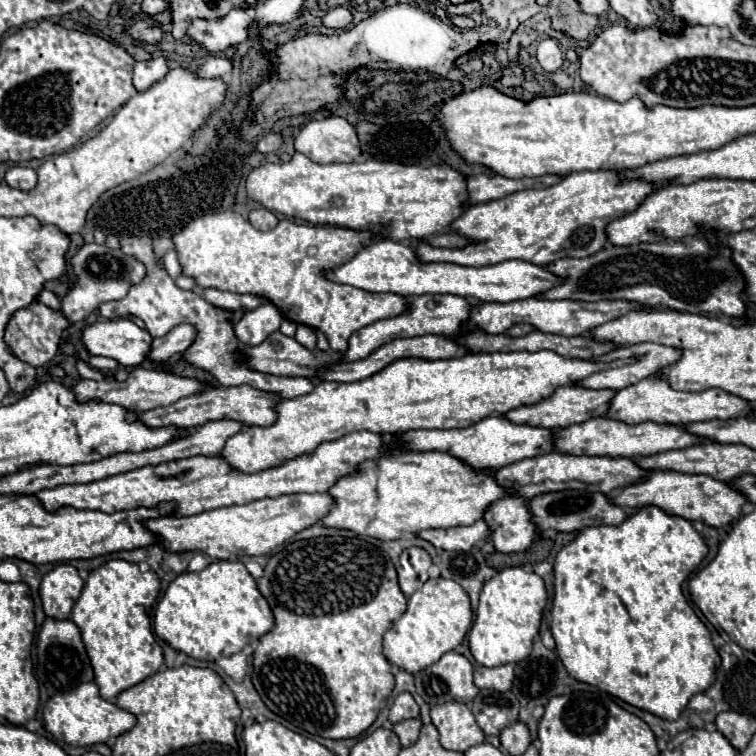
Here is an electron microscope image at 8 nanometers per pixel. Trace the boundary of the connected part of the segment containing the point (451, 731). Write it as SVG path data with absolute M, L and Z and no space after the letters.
M448 701L432 707L430 717L440 731L440 743L444 749L466 751L468 747L482 743L486 737L468 705L460 701Z

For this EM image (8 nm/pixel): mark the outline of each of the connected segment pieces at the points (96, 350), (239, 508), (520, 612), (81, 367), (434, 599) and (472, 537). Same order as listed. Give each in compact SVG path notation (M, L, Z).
M114 319L86 325L82 343L90 355L110 357L124 367L138 367L148 357L152 337L132 319Z
M296 493L296 495L280 495L280 497L268 497L268 499L258 499L248 505L232 505L232 507L218 507L210 511L202 511L198 515L190 517L160 517L160 519L150 519L144 525L160 537L160 543L168 545L168 551L202 551L208 557L216 559L228 559L230 553L234 555L266 555L274 547L282 545L290 537L294 537L298 531L316 525L322 521L328 511L334 507L334 497L328 493Z
M522 567L500 569L480 591L476 621L470 629L470 651L474 659L484 667L498 667L526 659L532 651L534 637L540 631L546 601L548 595L542 577L528 573Z
M78 361L76 369L78 369L78 373L80 373L80 377L82 377L82 379L94 379L94 381L102 381L102 379L106 379L106 377L110 375L110 373L102 373L102 371L94 369L94 367L88 367L88 365L86 365L86 363L82 363L82 361Z
M428 579L412 597L408 597L406 613L384 635L384 655L392 665L398 665L408 673L418 673L460 645L470 625L472 607L468 593L452 579Z
M484 519L468 527L448 527L448 529L426 529L418 533L422 539L430 541L434 547L446 551L470 551L478 541L490 537L490 527Z

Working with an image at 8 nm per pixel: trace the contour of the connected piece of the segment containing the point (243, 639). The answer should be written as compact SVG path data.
M218 561L210 563L204 571L198 573L182 573L178 575L166 589L154 613L154 631L160 639L164 639L172 649L182 651L194 659L216 661L218 657L230 657L242 651L248 643L260 639L274 627L274 615L268 601L256 587L254 577L246 571L240 561Z

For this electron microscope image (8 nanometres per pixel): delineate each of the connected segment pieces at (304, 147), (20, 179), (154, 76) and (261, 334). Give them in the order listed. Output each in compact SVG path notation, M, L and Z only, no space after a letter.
M344 117L308 121L294 141L294 149L316 163L350 163L360 155L360 141Z
M14 165L6 171L4 175L6 183L10 187L16 187L16 189L22 189L22 191L28 191L36 185L36 171L32 167L22 167L22 165Z
M152 57L150 61L140 61L134 67L134 87L138 91L148 89L152 83L160 81L168 73L168 59L166 57Z
M262 303L252 311L246 311L244 317L234 325L236 337L244 345L260 345L272 331L278 331L282 323L280 311L272 303Z

